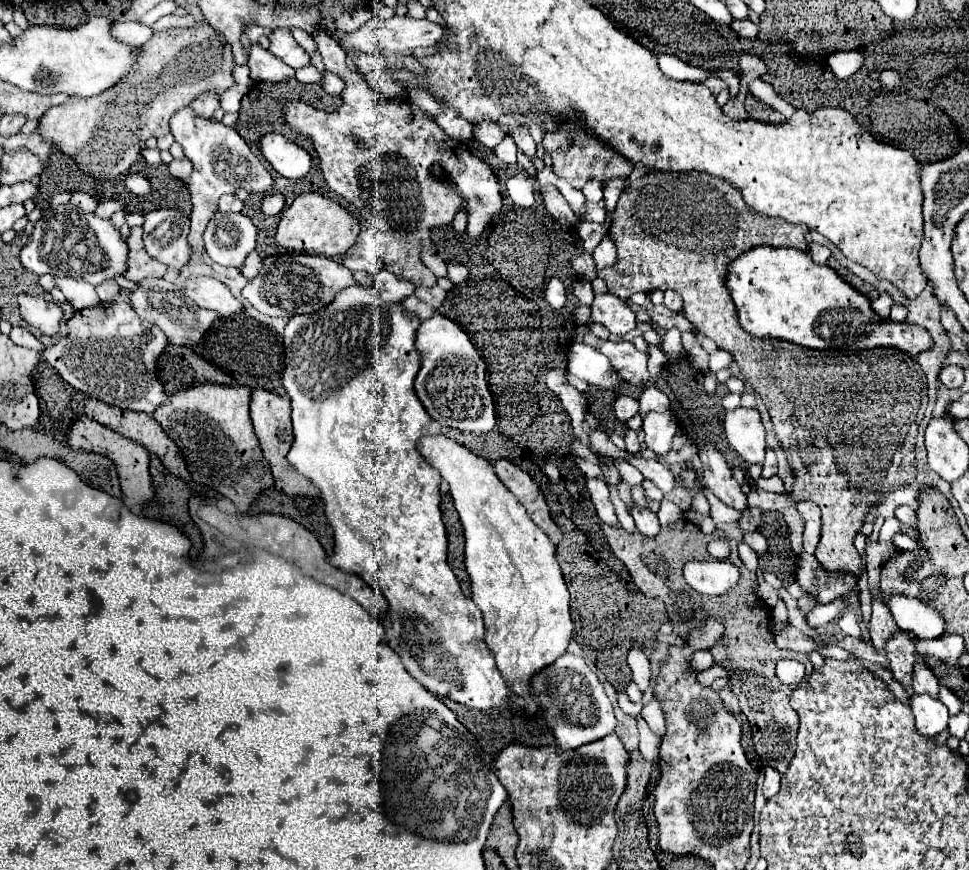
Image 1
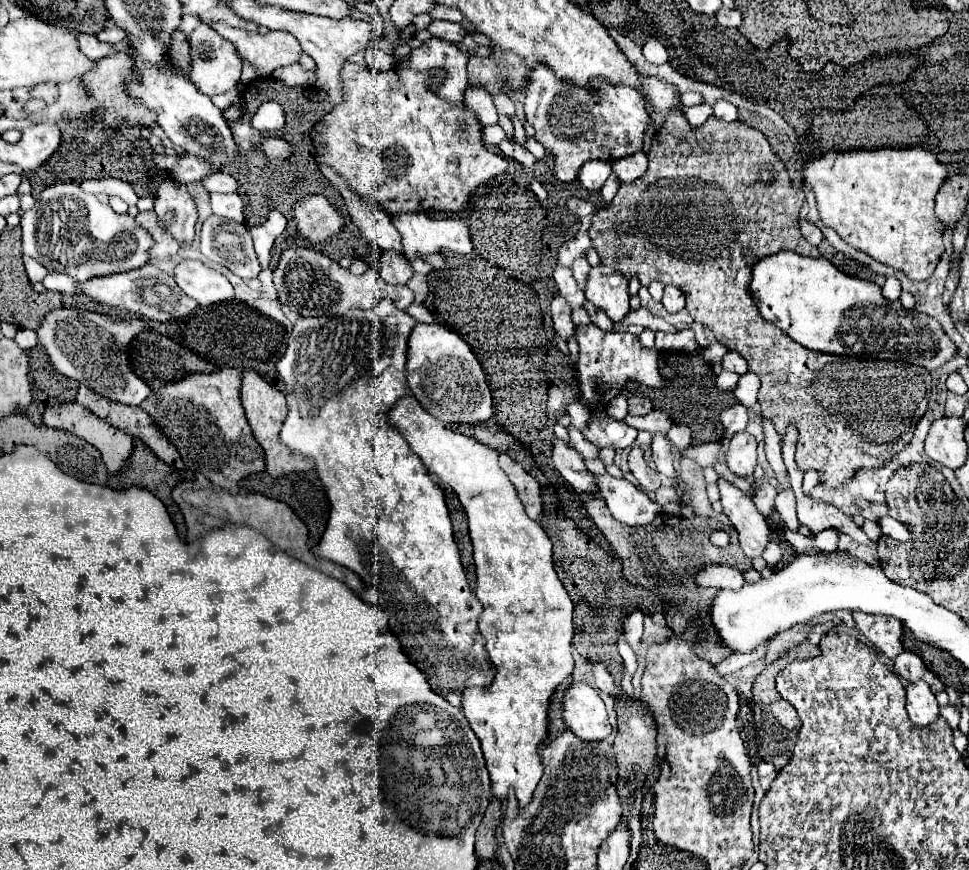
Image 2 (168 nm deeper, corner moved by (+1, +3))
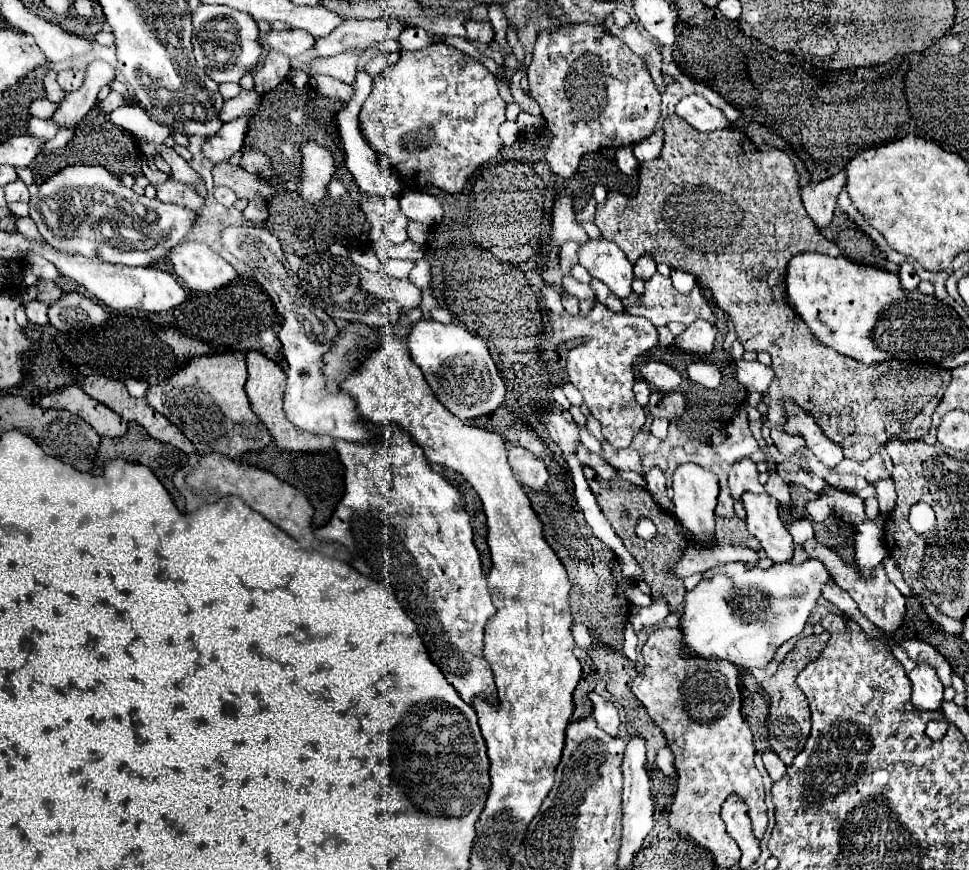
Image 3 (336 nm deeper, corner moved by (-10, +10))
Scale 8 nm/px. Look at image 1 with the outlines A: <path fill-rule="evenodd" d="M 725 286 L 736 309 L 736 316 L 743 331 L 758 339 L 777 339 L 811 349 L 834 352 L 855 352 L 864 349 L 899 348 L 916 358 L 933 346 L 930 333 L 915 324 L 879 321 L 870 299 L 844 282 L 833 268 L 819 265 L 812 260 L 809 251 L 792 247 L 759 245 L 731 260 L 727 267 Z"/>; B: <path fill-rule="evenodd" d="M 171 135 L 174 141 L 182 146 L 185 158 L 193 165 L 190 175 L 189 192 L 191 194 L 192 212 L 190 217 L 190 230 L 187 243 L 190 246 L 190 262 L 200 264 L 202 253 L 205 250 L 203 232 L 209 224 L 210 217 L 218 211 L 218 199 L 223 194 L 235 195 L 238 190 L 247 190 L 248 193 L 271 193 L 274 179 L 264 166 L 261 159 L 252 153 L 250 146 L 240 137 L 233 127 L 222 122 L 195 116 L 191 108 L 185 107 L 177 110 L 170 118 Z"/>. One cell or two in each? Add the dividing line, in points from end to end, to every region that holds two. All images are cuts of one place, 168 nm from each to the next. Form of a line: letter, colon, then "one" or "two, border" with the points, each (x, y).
A: one
B: one

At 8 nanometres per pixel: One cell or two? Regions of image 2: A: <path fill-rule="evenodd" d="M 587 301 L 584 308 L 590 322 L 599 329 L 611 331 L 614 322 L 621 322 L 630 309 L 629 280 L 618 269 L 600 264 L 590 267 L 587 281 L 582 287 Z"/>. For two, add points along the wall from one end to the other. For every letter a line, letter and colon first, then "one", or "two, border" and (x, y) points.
A: two, border (587, 300), (590, 300), (599, 307), (613, 322)

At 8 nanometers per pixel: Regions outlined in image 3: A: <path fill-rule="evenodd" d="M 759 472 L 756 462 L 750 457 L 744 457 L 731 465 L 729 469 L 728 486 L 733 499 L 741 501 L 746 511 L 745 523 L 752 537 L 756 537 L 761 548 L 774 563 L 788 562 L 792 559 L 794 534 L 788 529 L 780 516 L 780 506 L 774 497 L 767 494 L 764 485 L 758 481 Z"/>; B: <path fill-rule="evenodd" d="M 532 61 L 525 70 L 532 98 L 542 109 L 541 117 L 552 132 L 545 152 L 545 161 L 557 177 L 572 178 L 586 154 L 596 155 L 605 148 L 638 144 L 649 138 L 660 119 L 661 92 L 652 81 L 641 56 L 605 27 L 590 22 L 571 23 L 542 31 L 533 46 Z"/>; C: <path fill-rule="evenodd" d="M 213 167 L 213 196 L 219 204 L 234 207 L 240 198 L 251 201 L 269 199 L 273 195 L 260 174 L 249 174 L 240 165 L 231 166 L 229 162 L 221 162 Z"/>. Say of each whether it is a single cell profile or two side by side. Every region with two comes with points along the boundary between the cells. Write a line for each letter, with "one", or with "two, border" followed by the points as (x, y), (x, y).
A: two, border (764, 492), (746, 491), (740, 496), (741, 500)
B: one
C: two, border (215, 186), (225, 185), (233, 189), (241, 197)

